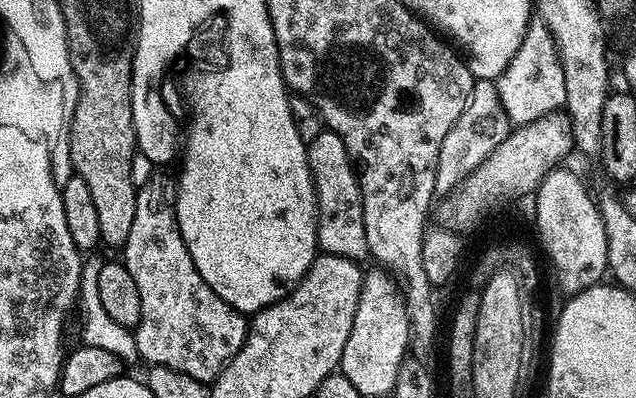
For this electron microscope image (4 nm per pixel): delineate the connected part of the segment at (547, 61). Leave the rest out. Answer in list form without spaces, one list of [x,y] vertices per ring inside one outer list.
[[[536,19],[531,22],[520,51],[496,78],[496,84],[502,106],[515,126],[527,125],[565,106],[564,71],[558,58],[558,48],[554,45],[554,36],[548,31],[545,21]]]

